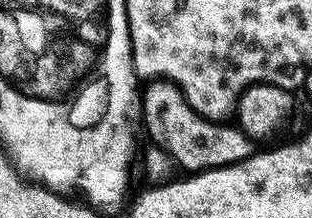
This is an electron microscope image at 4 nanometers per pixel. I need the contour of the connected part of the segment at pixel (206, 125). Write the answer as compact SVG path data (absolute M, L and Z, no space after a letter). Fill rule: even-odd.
M166 80L151 81L142 88L141 91L141 119L147 122L147 135L152 144L162 147L171 156L176 164L184 167L184 172L198 173L209 171L213 167L230 167L246 162L250 156L247 154L247 143L252 138L245 132L239 130L238 126L228 124L223 121L207 119L204 115L199 115L190 105L183 92L175 83Z

